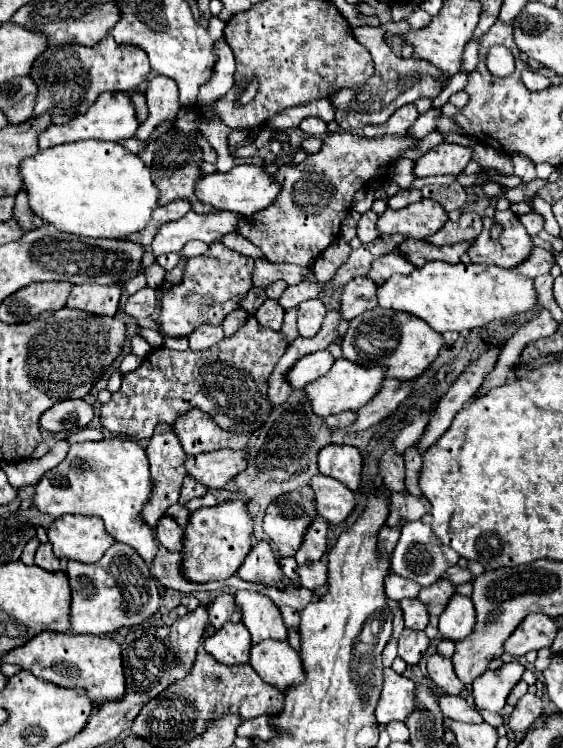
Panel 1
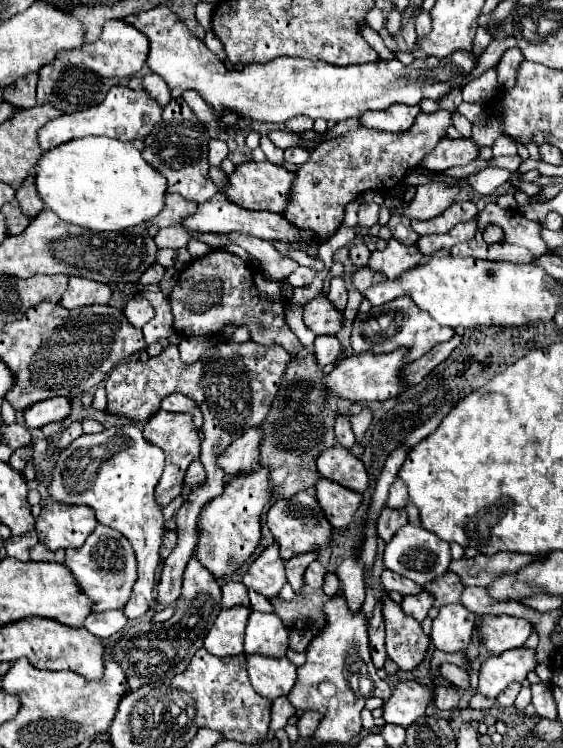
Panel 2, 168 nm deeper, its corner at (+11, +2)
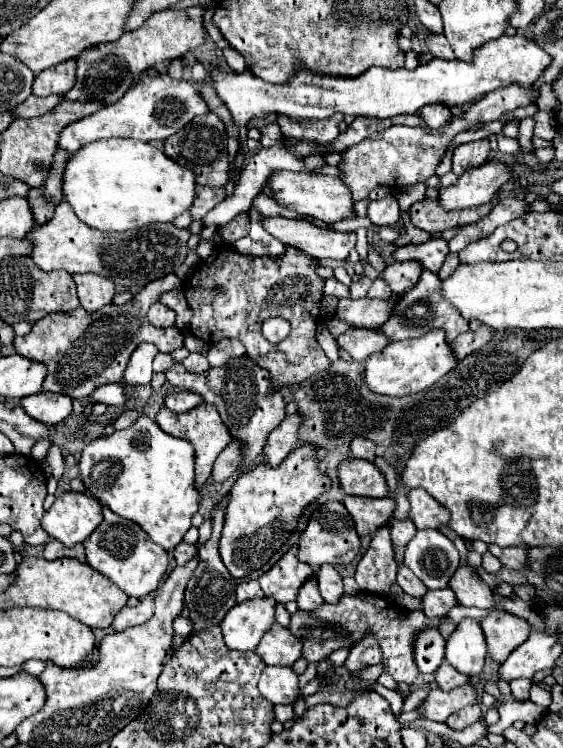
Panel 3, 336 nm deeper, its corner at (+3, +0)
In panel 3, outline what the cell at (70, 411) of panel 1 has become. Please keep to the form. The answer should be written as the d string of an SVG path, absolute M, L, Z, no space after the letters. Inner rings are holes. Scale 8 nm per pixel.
M39 392L27 396L21 400L21 406L29 416L33 416L37 422L43 424L59 424L73 410L73 402L69 396L53 394L53 392Z

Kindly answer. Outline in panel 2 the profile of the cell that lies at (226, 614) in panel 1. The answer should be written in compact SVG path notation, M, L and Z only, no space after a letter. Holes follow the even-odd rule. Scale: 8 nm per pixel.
M227 582L223 584L223 608L231 608L231 606L245 606L249 604L249 596L247 596L247 586L243 582Z

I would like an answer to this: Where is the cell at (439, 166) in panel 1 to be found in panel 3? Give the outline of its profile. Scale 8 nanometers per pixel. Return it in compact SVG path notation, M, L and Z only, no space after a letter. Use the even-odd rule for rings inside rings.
M489 140L459 144L453 150L453 172L461 176L465 170L485 164L487 156L489 156Z

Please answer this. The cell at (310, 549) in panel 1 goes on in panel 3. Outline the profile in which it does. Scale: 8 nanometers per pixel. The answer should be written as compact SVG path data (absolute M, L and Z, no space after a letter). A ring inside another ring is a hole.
M311 576L299 590L299 596L297 596L297 604L299 604L299 610L313 610L313 608L319 608L323 604L323 598L317 590L317 576Z

